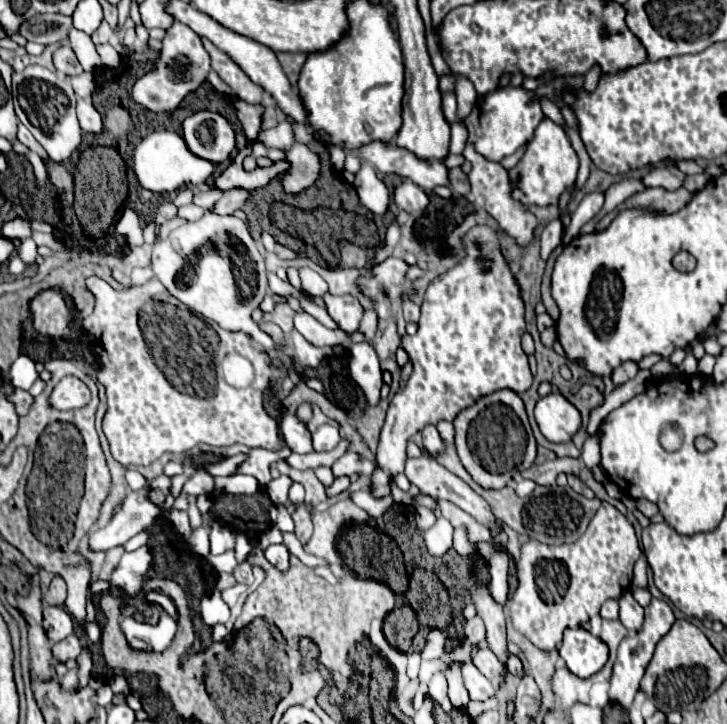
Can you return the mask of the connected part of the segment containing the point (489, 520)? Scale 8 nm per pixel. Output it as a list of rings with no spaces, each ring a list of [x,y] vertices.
[[[424,453],[424,455],[418,457],[418,459],[406,459],[406,477],[410,479],[412,485],[418,485],[418,489],[420,489],[422,493],[432,495],[434,499],[448,499],[448,501],[456,503],[460,509],[464,509],[466,513],[470,513],[478,523],[486,525],[486,527],[490,529],[492,537],[498,535],[498,531],[500,531],[502,525],[500,525],[500,521],[494,517],[494,513],[492,513],[492,509],[488,507],[488,503],[486,503],[478,493],[474,493],[460,477],[456,477],[454,473],[450,473],[446,467],[442,467],[442,465],[440,465],[434,457],[430,457],[428,453]]]

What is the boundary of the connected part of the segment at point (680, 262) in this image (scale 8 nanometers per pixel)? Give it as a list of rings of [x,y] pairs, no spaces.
[[[680,251],[680,253],[674,255],[672,265],[674,265],[678,271],[692,271],[692,269],[694,269],[694,257],[692,257],[688,251]]]

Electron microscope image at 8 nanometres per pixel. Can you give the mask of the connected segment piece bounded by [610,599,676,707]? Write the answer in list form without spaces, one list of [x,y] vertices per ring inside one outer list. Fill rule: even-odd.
[[[652,599],[652,603],[646,607],[646,617],[644,617],[644,625],[638,633],[628,635],[620,647],[618,647],[618,659],[614,663],[614,671],[612,671],[612,681],[610,681],[610,701],[612,703],[620,703],[622,707],[630,707],[636,691],[640,689],[640,681],[644,677],[644,671],[652,659],[654,647],[660,641],[662,635],[666,635],[672,627],[672,623],[676,621],[670,605],[664,599]]]

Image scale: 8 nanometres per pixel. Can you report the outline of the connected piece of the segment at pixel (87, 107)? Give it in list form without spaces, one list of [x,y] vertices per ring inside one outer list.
[[[84,99],[78,101],[78,121],[80,121],[80,127],[84,133],[102,133],[102,129],[104,129],[100,113],[94,109],[92,103],[88,103]]]

